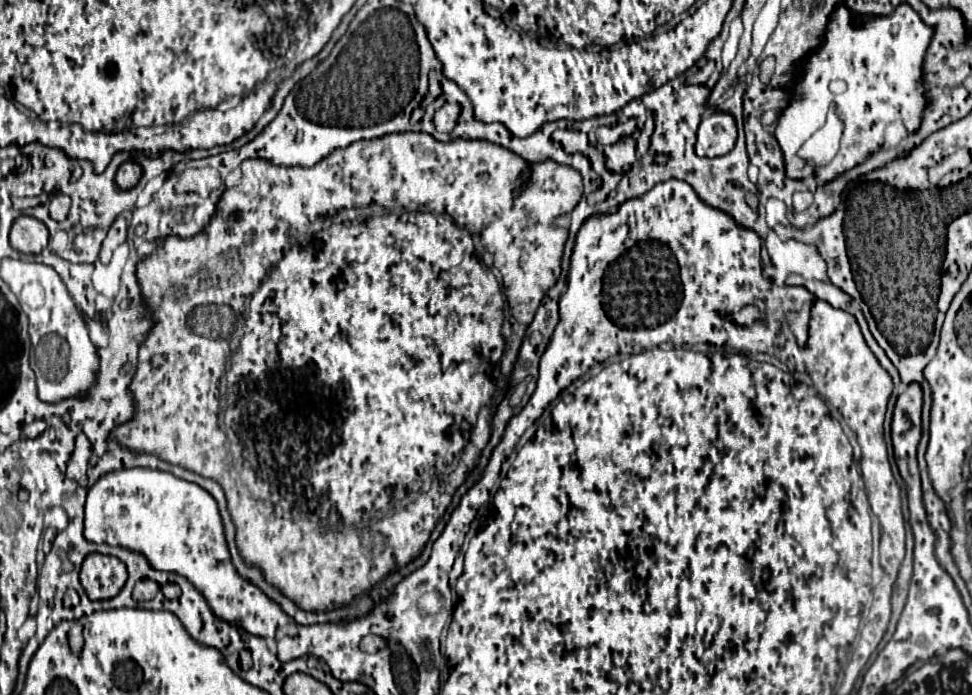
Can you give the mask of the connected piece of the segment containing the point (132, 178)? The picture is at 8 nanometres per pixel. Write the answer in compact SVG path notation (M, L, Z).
M126 161L116 171L116 183L120 189L132 189L142 177L142 167L134 161Z

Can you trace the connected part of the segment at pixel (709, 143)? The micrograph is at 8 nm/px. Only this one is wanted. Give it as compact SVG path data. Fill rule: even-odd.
M728 111L708 115L698 129L696 153L700 157L718 157L728 153L736 143L736 121Z

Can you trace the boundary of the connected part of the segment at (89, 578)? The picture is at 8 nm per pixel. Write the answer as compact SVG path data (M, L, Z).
M92 553L82 563L80 583L92 601L112 599L126 583L126 565L116 557Z

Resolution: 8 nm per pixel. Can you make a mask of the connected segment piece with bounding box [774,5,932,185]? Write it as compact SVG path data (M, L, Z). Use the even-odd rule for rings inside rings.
M900 5L896 7L896 13L874 17L860 27L852 25L852 13L848 9L836 9L828 23L822 47L806 59L804 77L796 81L792 101L776 121L774 137L782 147L788 177L800 179L814 175L816 183L824 185L876 151L884 141L884 129L892 121L900 119L906 123L908 131L916 131L916 125L920 125L920 93L924 93L920 83L922 61L928 41L932 41L932 29L920 21L910 5ZM836 79L846 81L848 85L842 95L830 95L828 91L828 85ZM832 103L844 123L840 149L830 163L820 169L810 169L810 165L798 157L798 149L824 125L824 117Z

